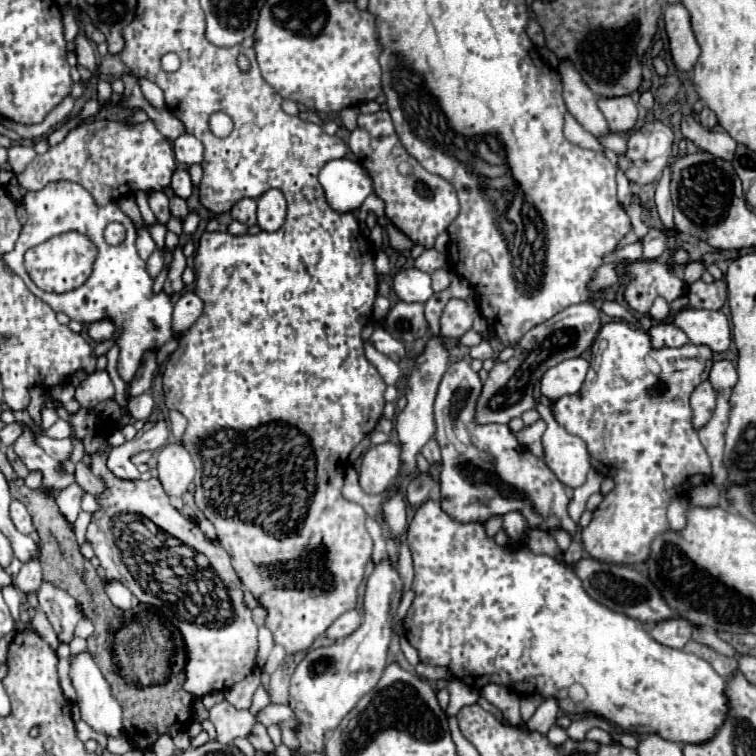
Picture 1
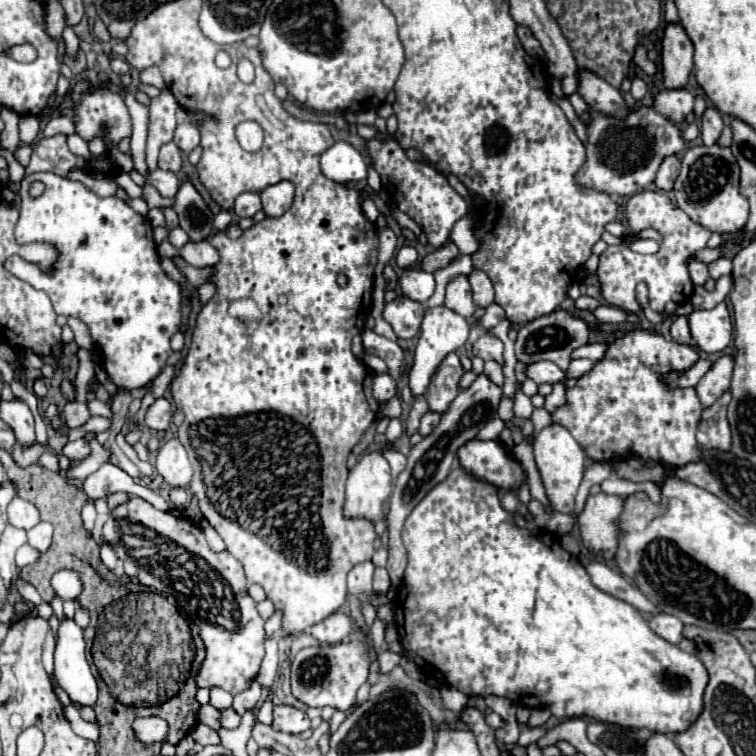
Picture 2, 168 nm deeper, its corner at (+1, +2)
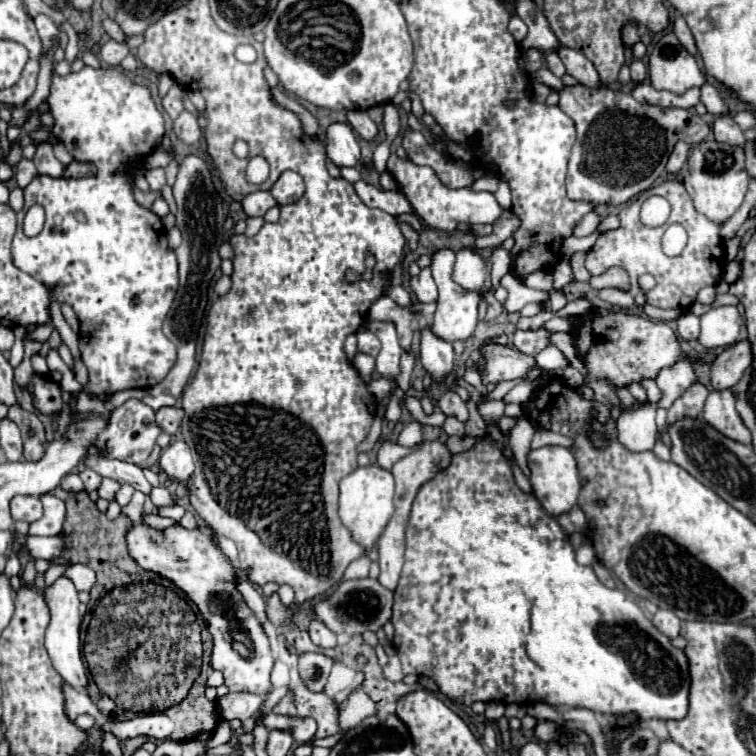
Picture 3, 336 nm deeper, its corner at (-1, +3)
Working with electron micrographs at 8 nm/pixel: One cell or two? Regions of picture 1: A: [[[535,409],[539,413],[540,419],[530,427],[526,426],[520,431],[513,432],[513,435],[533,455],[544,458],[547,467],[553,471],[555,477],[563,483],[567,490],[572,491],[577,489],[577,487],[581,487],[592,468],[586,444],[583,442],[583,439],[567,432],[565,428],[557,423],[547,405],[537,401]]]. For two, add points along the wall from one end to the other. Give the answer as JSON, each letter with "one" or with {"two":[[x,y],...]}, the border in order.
{"A":{"two":[[540,417],[546,424],[546,429],[541,435],[543,456]]}}

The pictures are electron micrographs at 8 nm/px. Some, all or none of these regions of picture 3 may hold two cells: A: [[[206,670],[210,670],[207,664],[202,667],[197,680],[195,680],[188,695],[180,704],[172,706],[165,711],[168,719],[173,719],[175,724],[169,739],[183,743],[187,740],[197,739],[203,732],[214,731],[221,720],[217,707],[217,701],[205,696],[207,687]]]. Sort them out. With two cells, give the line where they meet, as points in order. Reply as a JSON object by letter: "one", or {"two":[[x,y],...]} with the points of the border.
{"A":"one"}

